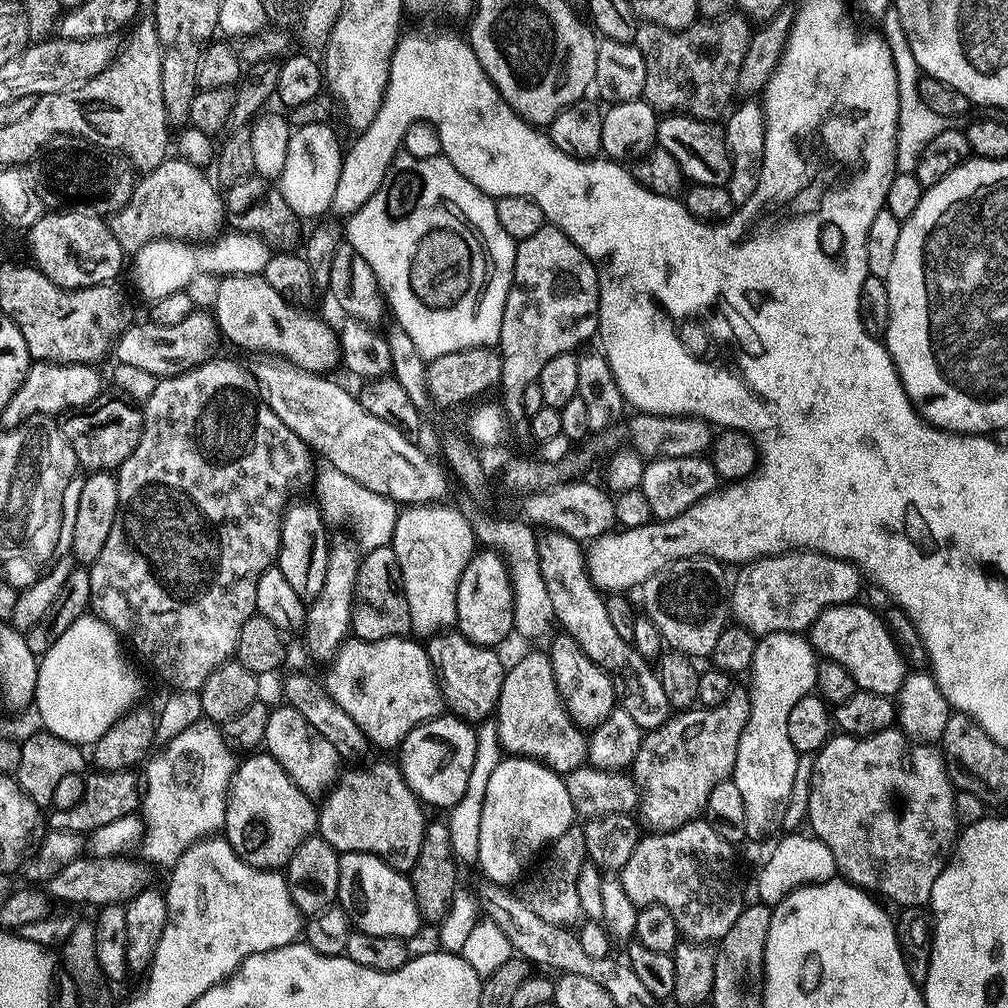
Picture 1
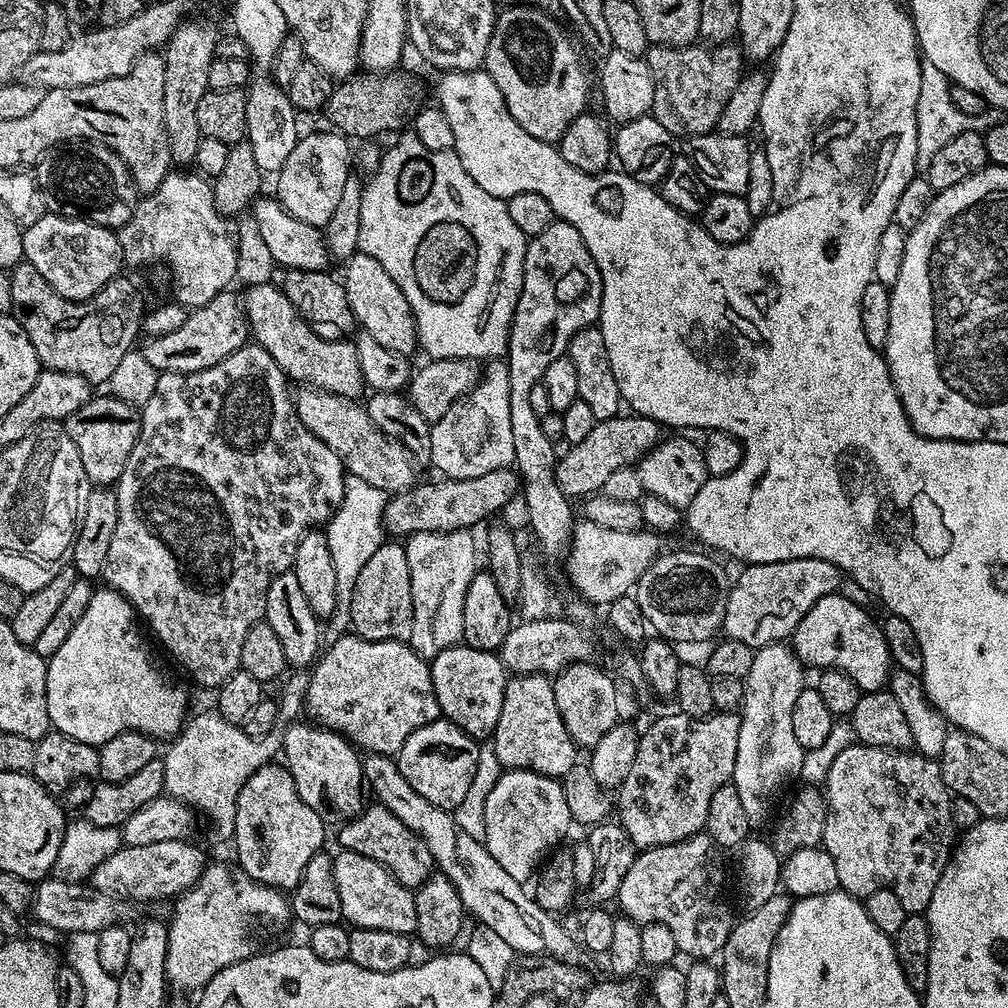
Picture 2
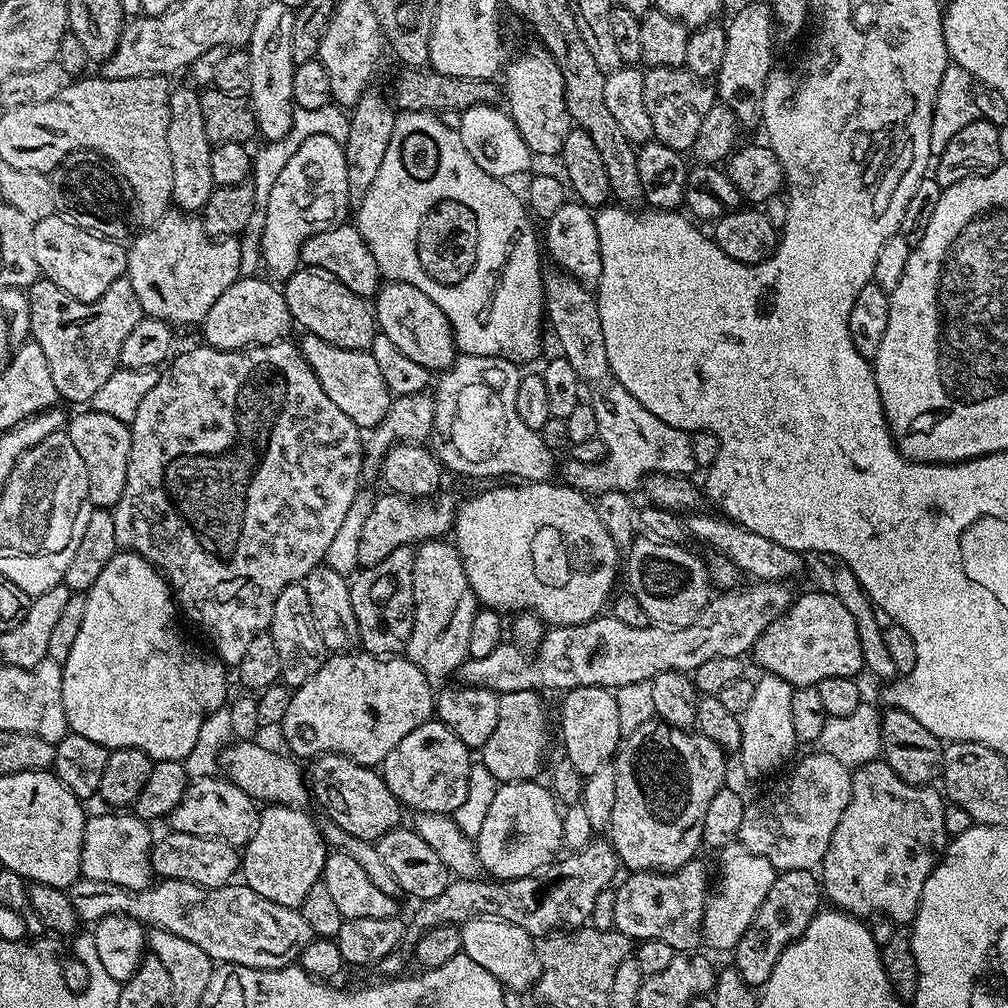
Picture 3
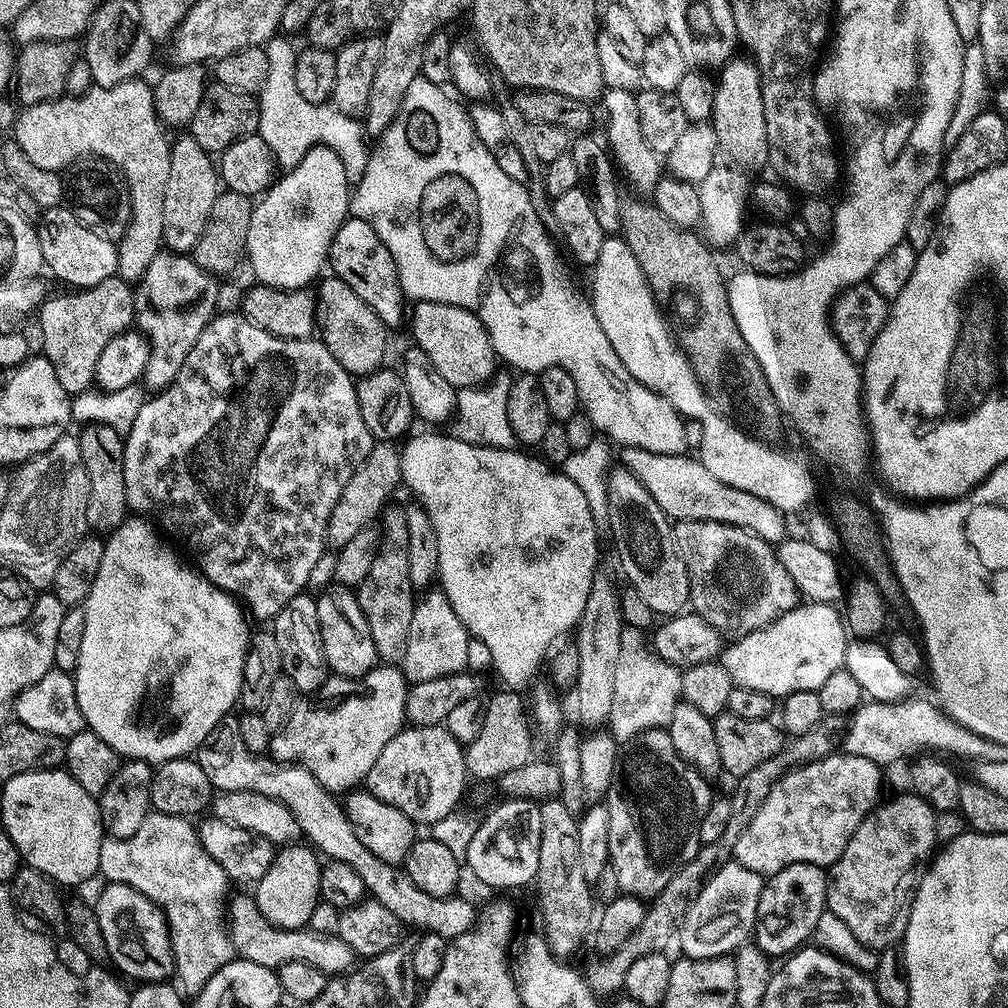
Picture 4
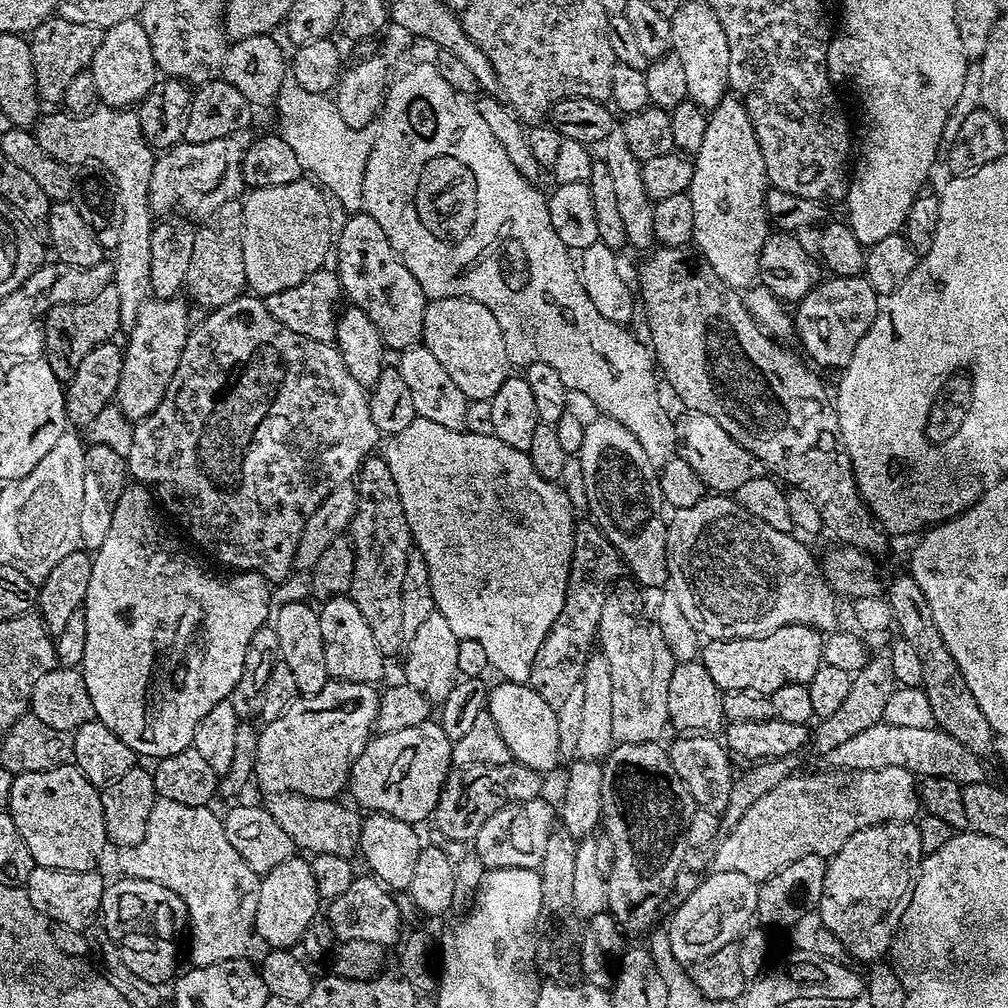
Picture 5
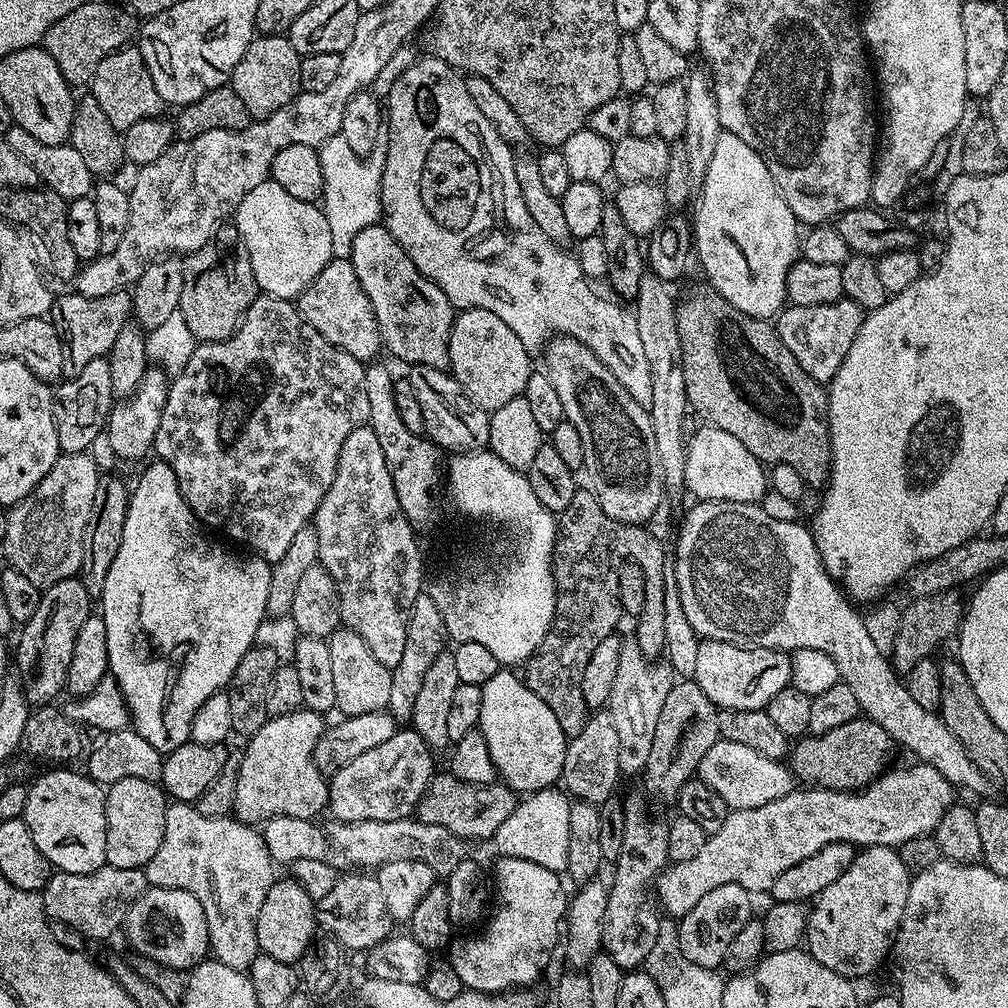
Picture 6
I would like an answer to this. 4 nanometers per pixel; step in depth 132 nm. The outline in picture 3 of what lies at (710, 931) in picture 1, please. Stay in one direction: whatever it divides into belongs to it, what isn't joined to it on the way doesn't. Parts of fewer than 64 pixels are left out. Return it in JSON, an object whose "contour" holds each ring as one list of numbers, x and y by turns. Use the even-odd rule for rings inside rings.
{"contour":[[693,858,684,863,674,872,633,872,625,875,625,880,619,881,620,888,615,889,614,898,614,928,615,931,626,934,634,942,641,940,661,940,670,946,673,953,692,954,701,947,704,909,710,891,710,876,708,868,700,861]]}

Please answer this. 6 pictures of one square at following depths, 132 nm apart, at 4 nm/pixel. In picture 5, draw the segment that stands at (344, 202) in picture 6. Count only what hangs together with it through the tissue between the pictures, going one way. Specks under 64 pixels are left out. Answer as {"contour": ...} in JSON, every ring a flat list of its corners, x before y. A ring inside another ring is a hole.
{"contour":[[290,74,284,78,275,107,280,118,279,135,293,147,301,169,307,173,309,171,309,175,330,194,332,192,347,213,361,211,364,205,366,164,381,137,379,121,370,123,365,128,347,125,331,97,310,94,308,90,298,86,298,82]]}

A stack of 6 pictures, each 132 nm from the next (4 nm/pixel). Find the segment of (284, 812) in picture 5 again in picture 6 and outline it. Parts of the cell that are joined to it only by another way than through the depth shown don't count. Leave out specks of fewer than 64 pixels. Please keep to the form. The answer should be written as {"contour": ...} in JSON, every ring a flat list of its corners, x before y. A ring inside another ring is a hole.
{"contour":[[415,818,357,824,332,822,332,825,327,825,326,835,332,847,339,850,342,856,348,860,357,860,370,868,385,864,387,860,421,860,436,872,437,877,446,878,460,861,460,842,452,832,442,826,423,824]]}

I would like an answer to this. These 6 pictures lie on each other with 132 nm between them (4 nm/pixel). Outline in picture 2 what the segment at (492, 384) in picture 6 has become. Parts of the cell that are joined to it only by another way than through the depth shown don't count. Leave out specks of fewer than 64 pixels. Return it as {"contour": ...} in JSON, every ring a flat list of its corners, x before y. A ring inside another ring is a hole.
{"contour":[[357,252,346,263,346,276,342,278,346,290,347,301,350,303,351,312,354,314,359,327,366,333,373,335,386,350,394,350,395,353,411,355,412,350,418,346,416,335,416,320,413,318,412,306,407,302,401,288,390,274,386,273,382,264,376,258,372,258,361,252]]}

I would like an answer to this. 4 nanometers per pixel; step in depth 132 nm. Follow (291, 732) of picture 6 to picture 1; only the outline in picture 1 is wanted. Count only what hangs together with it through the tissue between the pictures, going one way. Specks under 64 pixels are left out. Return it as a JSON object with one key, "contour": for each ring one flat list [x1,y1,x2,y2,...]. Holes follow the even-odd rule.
{"contour":[[395,636,385,640,344,641,326,679,329,694,358,722,369,741,380,748,404,743,406,734,445,711,444,693,440,690,438,673,432,667,427,647,415,644,412,638]]}

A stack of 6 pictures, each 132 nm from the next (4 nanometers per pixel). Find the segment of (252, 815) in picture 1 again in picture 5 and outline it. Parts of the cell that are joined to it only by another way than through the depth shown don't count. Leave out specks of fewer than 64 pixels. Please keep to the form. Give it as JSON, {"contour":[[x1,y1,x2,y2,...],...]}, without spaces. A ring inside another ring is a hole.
{"contour":[[294,854,282,866,274,866,274,870,263,873,258,890,258,910,256,911,255,935,268,943,269,949,282,948,292,950,303,941,306,926,310,926,312,919,321,911,322,901,318,894,318,885,314,883,314,870,311,863,303,855]]}

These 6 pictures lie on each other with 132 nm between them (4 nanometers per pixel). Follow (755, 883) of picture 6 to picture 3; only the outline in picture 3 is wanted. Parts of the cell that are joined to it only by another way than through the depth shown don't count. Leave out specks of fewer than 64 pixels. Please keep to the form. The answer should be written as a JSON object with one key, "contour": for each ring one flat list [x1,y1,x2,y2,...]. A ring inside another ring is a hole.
{"contour":[[819,750,809,752,812,752,809,756,802,757,800,761,797,759,780,774,785,776,777,775,777,780,753,804,751,801,744,805,738,840,746,850,766,858,777,873,803,868,812,870,815,864,816,867,823,865,830,838,834,838,834,830,842,814,846,814,846,806,852,797,849,765]]}

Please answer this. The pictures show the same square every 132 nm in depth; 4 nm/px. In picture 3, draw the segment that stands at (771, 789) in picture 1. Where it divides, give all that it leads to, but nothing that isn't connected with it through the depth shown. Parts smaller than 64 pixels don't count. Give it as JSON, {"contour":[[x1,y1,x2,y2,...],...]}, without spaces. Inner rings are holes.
{"contour":[[764,674,761,677,756,680,754,698,750,706,746,706,740,722,742,742,738,749,738,757,740,756,741,762,752,772,775,773,793,759,792,751,798,748,790,714,790,698,794,689,792,685,777,676]]}

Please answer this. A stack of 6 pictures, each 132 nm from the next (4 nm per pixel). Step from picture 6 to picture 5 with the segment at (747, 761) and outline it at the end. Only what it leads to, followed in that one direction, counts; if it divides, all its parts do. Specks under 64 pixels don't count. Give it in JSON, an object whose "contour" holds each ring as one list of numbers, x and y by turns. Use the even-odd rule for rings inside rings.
{"contour":[[887,722,870,726,862,734,842,742,835,750,823,753,825,769,837,772,878,772,883,768,901,768,917,778,942,778,960,785,985,783,981,757,976,756,962,742,936,727,926,730,913,730,910,727,898,727]]}

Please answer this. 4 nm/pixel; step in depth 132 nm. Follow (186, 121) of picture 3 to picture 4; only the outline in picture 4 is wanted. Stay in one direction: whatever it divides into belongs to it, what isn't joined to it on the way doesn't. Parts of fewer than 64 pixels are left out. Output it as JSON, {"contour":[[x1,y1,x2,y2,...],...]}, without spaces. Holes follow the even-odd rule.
{"contour":[[184,134,171,141,170,182,166,182,166,199,162,213,162,234,164,248,181,254,191,253,193,246,202,238,202,230,208,221,214,198,220,195,222,185,215,159,198,146,190,134]]}

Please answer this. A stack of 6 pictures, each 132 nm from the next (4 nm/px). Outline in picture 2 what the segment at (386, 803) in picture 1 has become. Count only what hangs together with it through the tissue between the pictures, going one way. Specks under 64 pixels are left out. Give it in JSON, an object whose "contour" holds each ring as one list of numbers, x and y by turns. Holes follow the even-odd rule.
{"contour":[[369,803,363,810,341,824,344,825,340,828,339,847,345,852,357,852,378,862,402,886,418,889,422,882,426,882,426,878,432,875,434,865,426,842,422,842,422,838,414,834,410,826,394,818,394,814,390,814,390,810,383,808,380,803]]}

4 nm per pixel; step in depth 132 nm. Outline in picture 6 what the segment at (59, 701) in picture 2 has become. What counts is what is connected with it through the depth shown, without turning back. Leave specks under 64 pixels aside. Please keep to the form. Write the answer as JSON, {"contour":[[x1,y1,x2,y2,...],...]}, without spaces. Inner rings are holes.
{"contour":[[156,458,139,476,136,485,132,484,128,497,128,509,126,510,126,522,122,526,122,542,118,546,118,554,114,554,114,562,110,562,110,574,106,574,106,586,102,588,102,594,98,598,98,612,106,622,106,650,108,651,108,670,116,687,124,696,124,703,128,706,131,727,154,746,154,750,165,754,174,751,178,746,189,743,192,734,194,714,206,702,206,698,213,696,215,692,227,689,232,677,228,672,220,672,220,668,212,668,208,664,208,644,220,644,224,640,224,664,232,664,232,669,238,670,238,662,242,662,242,654,255,645,255,632,266,619,266,594,270,590,270,574,272,565,267,560,255,555,235,556,224,548,219,548,212,540,207,540,200,533,201,521,192,513,190,505,184,501,174,470,168,463],[200,612,208,612,208,640,200,640]]}

